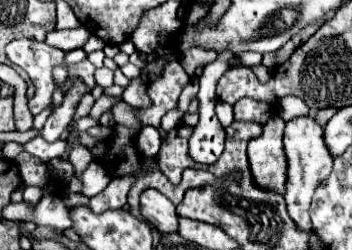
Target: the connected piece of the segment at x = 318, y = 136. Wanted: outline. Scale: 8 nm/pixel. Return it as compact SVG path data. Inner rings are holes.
M309 115L295 117L287 121L285 125L285 153L287 153L287 163L289 163L289 181L287 181L287 193L285 193L285 203L287 203L287 213L301 231L311 231L311 219L309 219L309 205L311 197L317 189L317 185L329 177L331 167L333 167L333 157L323 141L323 127Z

